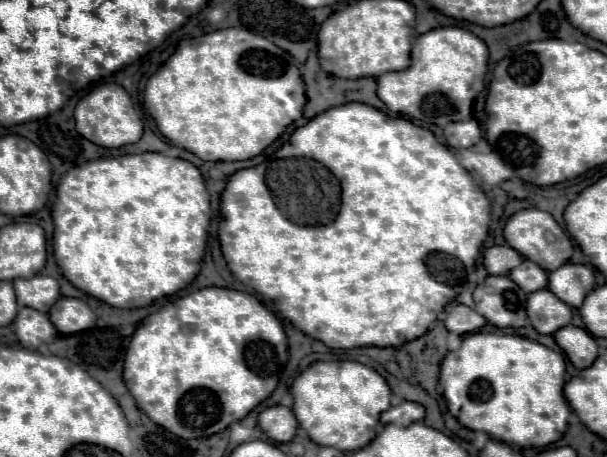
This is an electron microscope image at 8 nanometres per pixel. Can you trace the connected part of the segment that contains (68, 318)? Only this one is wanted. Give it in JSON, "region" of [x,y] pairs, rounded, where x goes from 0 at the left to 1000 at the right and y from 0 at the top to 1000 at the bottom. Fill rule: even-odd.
{"region":[[[99,650],[96,663],[89,663],[89,672],[79,681],[79,689],[89,716],[105,733],[142,724],[158,707],[155,681],[135,654]]]}

